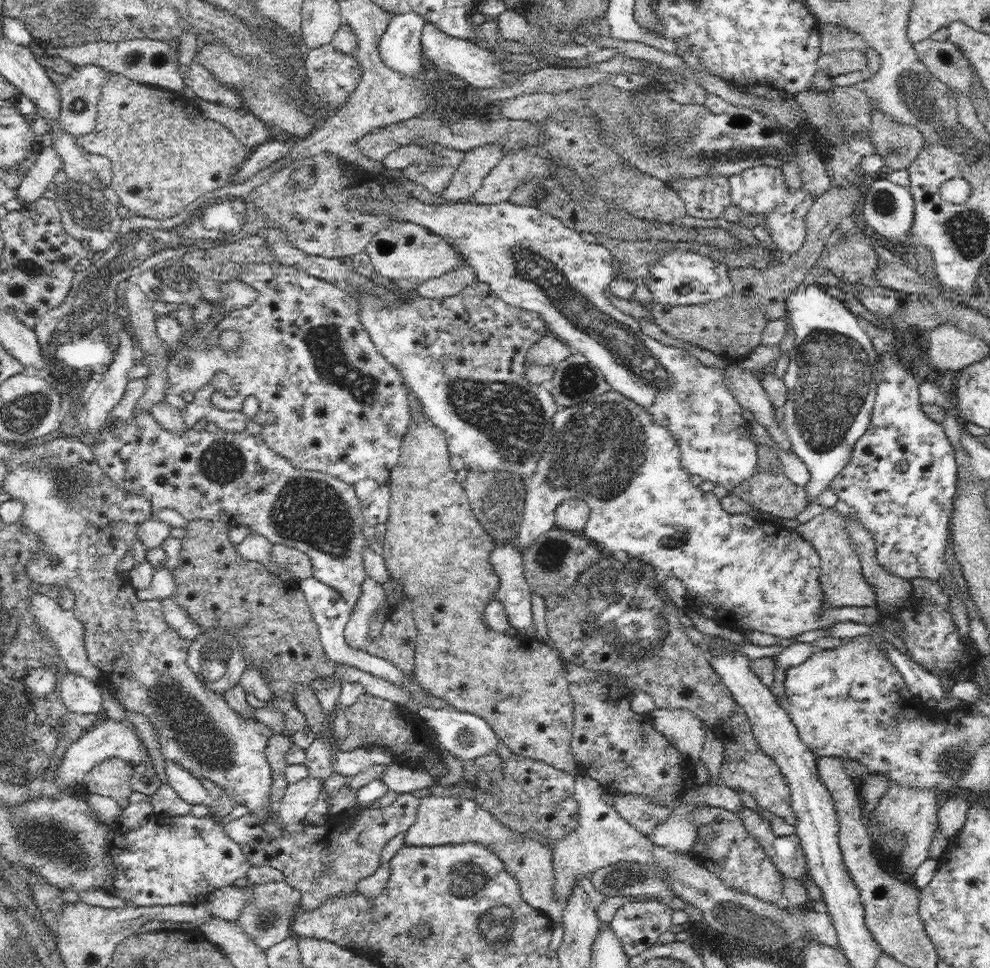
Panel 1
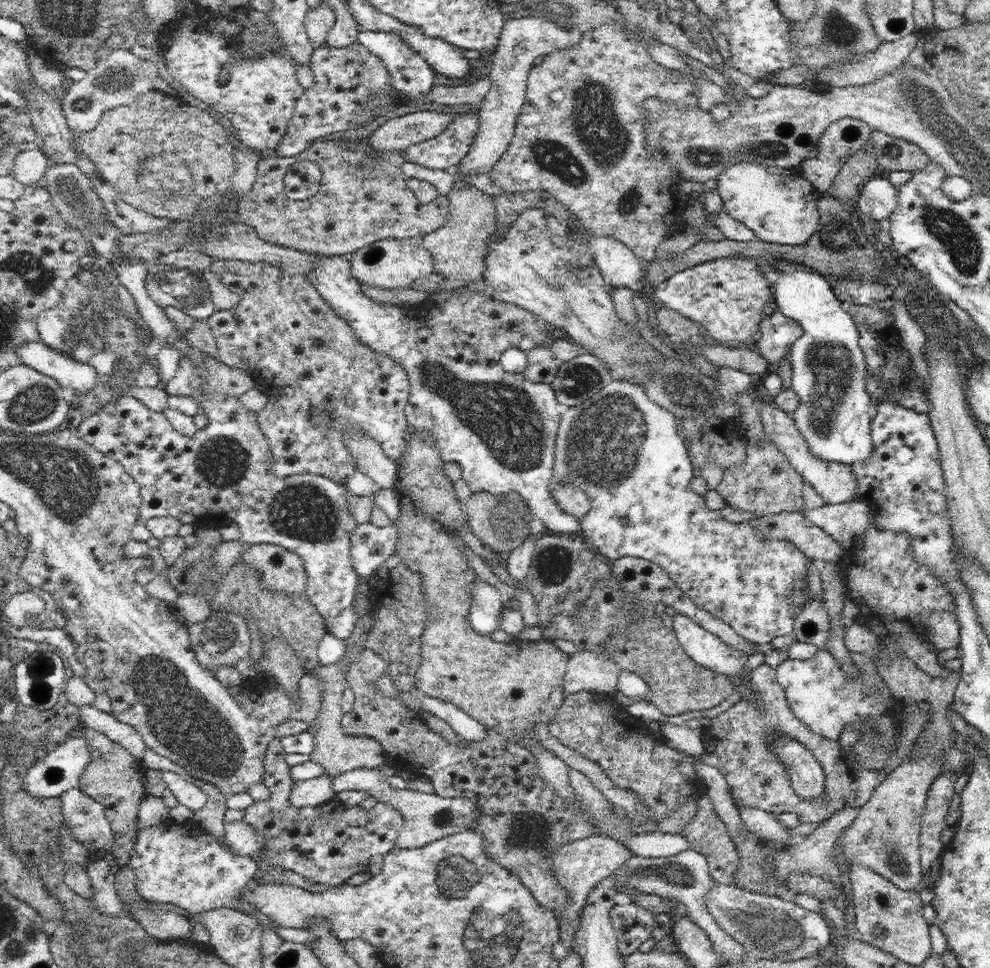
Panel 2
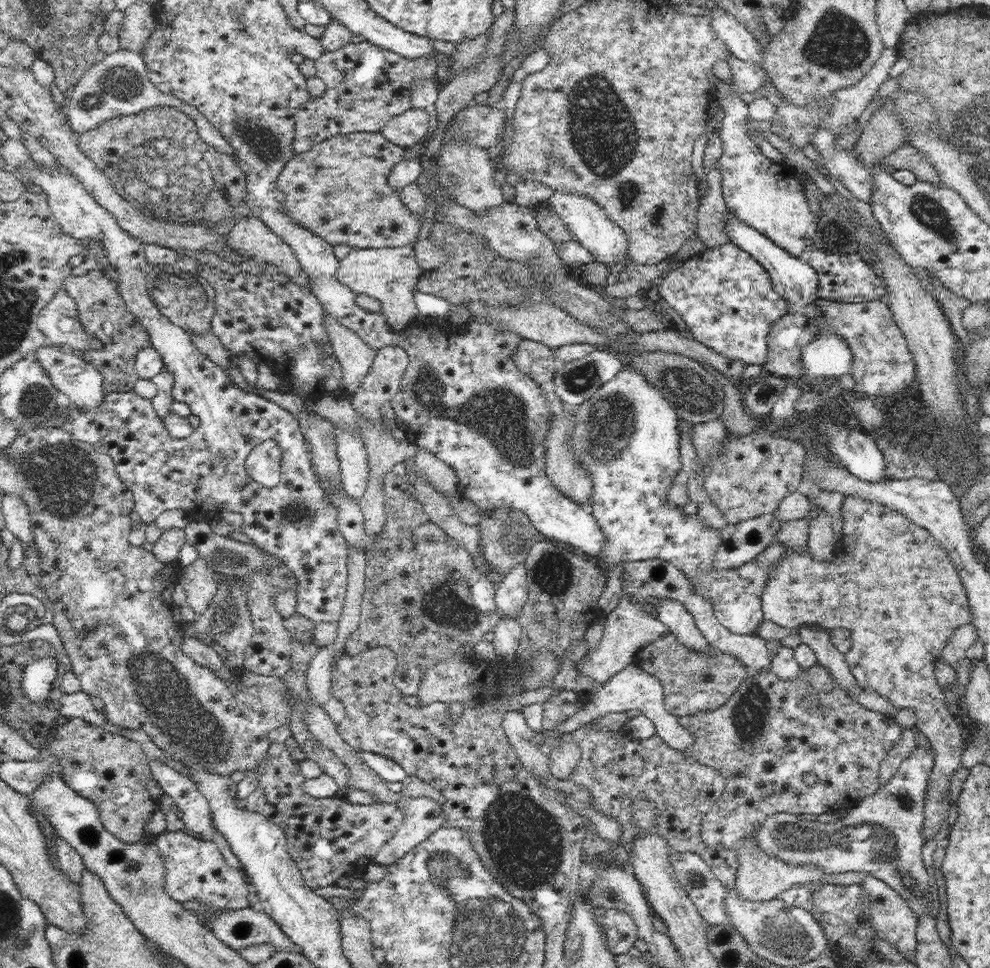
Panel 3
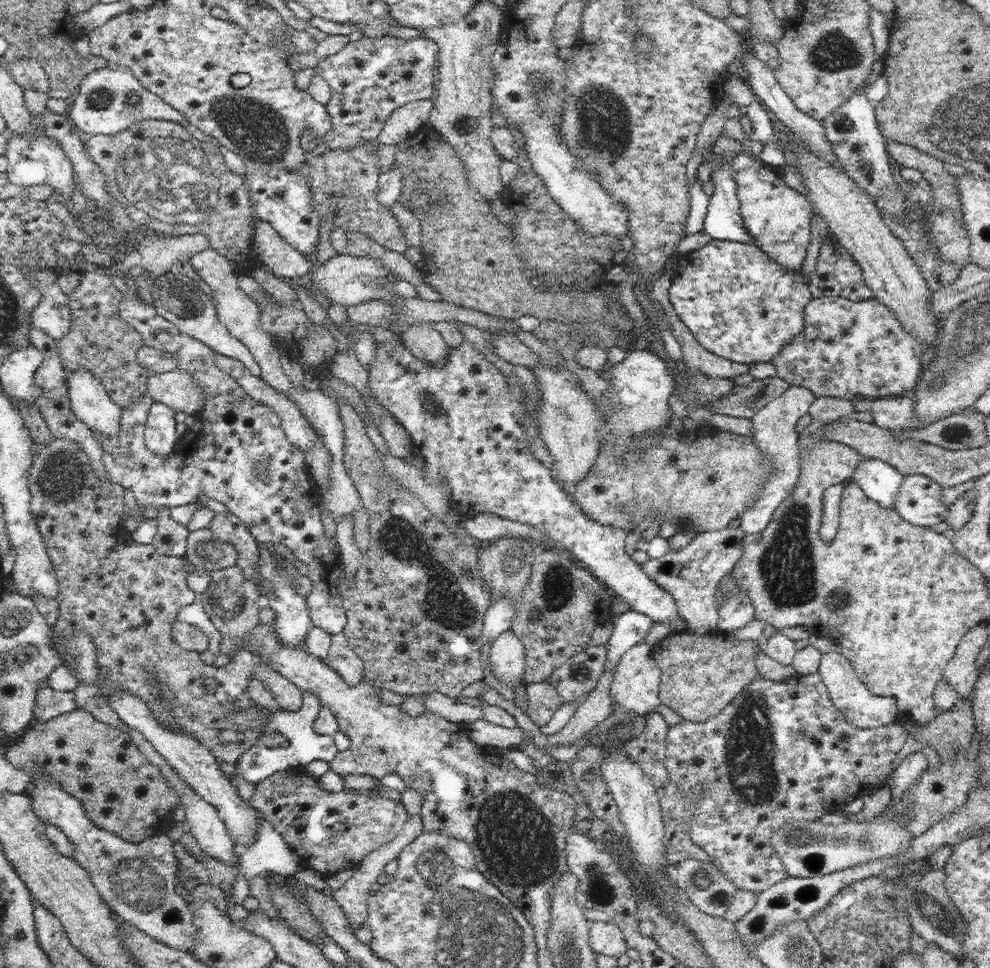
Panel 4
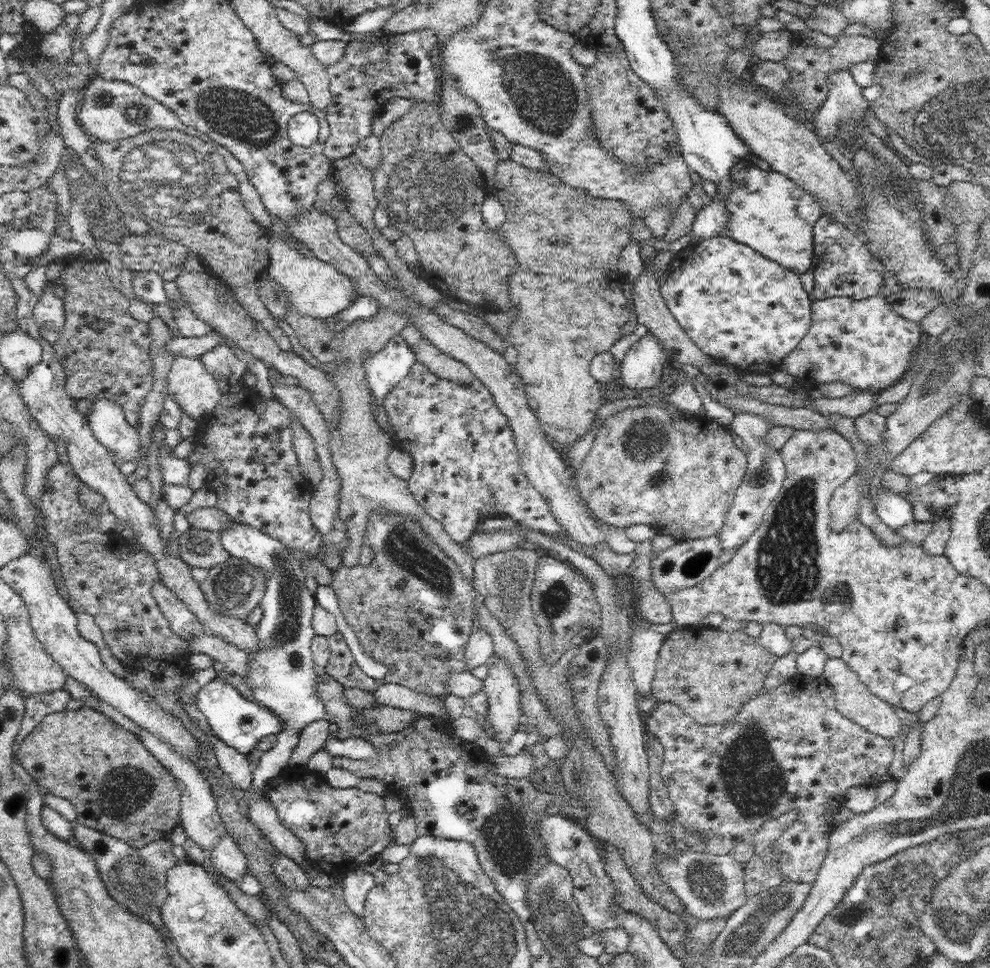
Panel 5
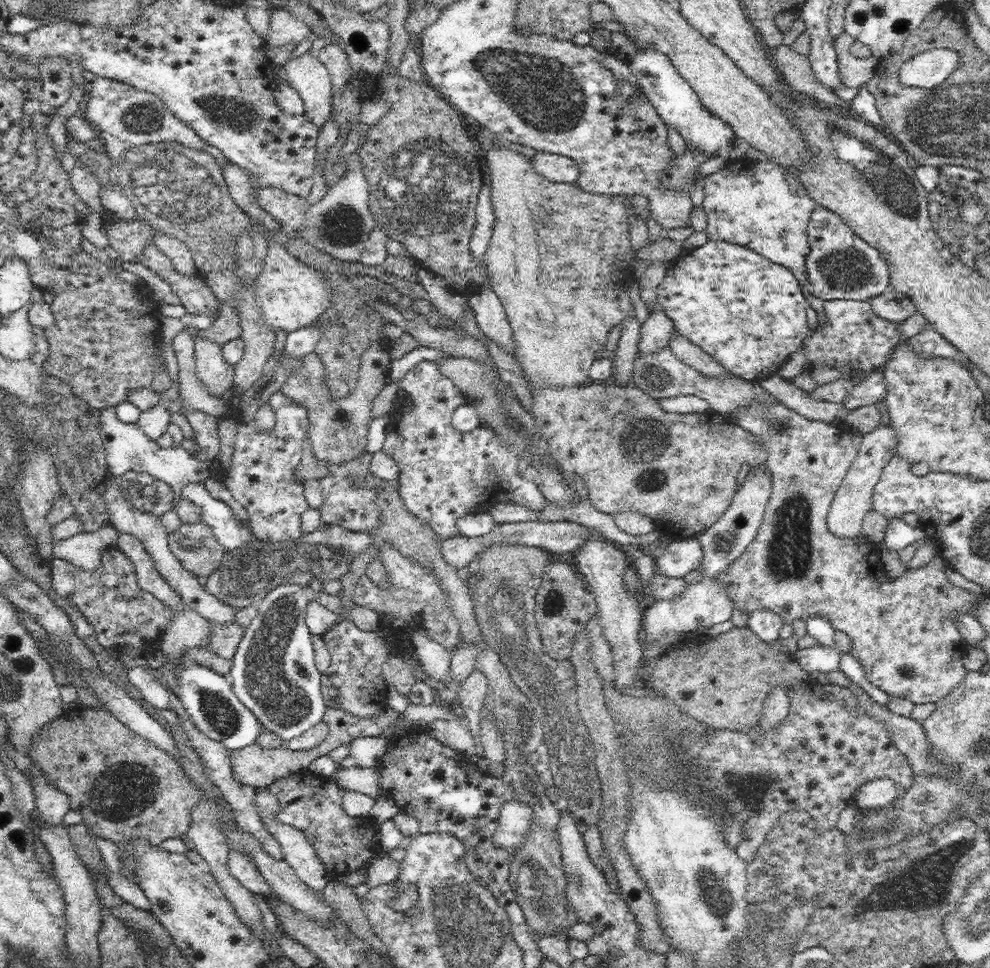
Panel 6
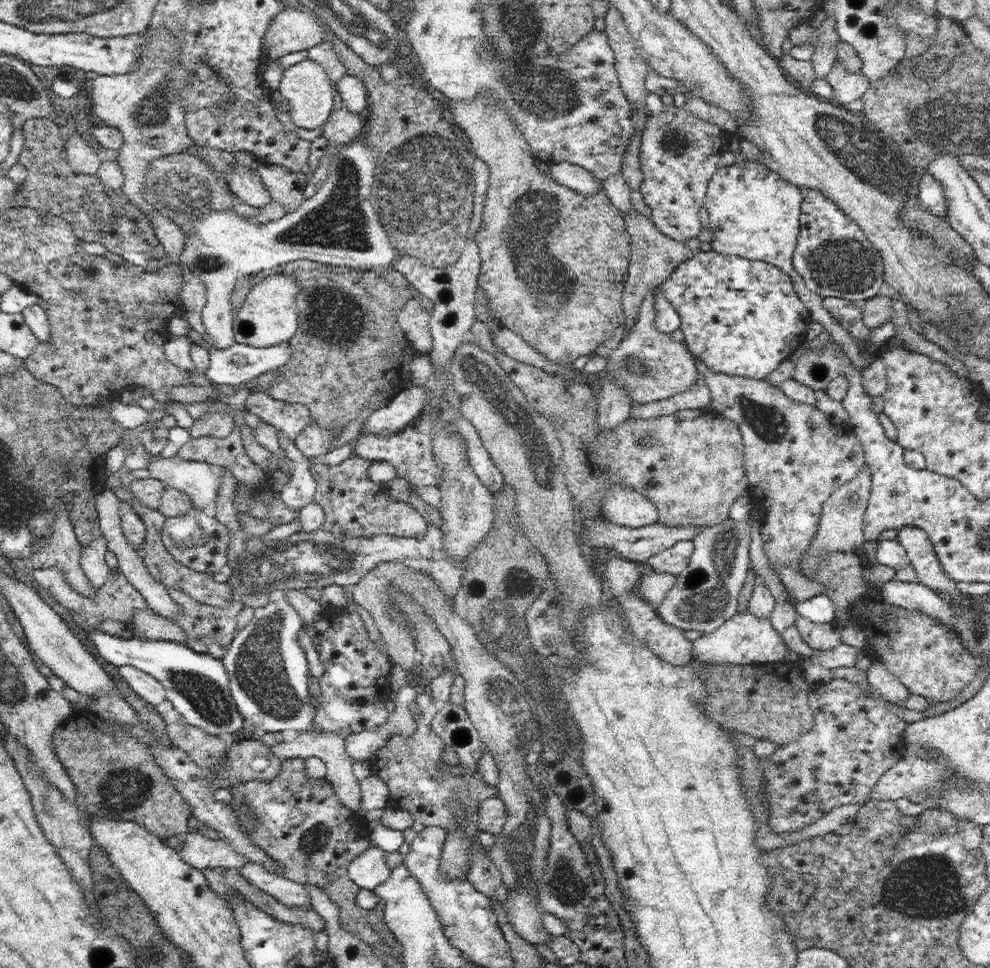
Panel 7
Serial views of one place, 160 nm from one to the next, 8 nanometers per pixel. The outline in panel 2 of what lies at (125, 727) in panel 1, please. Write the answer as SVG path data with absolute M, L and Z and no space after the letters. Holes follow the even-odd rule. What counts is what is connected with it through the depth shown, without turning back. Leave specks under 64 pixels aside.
M72 735L64 741L64 744L57 746L43 759L37 760L21 778L21 785L33 797L52 796L60 797L65 790L79 786L80 775L84 772L85 766L91 759L91 748L89 742L83 735Z

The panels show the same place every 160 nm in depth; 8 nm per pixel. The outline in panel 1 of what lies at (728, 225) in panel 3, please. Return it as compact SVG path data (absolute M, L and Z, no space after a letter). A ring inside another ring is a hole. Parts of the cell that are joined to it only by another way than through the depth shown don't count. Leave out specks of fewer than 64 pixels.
M802 283L787 298L786 306L790 324L796 333L796 358L782 378L789 396L779 412L792 443L792 451L802 459L811 474L805 486L808 506L819 498L832 479L848 464L856 441L868 430L877 393L878 360L874 345L856 315L820 284Z

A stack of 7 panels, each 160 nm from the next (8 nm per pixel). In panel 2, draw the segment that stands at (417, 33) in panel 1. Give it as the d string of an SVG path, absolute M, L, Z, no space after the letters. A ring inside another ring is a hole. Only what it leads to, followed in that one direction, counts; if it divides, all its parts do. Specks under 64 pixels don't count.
M360 29L357 34L357 42L363 44L371 54L383 60L391 75L391 85L396 88L396 92L408 95L412 99L424 99L432 91L435 72L418 53L414 52L404 42L404 39L399 34Z

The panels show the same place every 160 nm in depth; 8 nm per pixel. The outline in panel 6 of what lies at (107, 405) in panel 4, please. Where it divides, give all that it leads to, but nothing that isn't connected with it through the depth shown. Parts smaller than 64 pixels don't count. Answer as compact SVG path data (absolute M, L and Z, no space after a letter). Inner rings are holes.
M108 406L101 410L100 414L100 435L106 450L106 460L108 472L111 476L119 478L128 470L146 472L154 479L163 480L168 486L173 488L173 508L180 501L181 490L190 482L205 484L206 479L212 474L212 462L208 458L196 459L192 457L191 449L188 446L162 448L156 441L150 441L144 431L137 423L124 423L116 417L114 406Z

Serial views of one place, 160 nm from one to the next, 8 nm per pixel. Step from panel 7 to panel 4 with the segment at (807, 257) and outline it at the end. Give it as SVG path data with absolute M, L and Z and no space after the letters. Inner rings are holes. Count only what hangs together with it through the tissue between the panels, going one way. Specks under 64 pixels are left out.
M830 232L823 238L823 244L817 258L817 267L809 278L808 288L813 298L844 297L854 302L860 302L873 296L870 287L864 280L861 266L857 260L842 246L838 237Z

